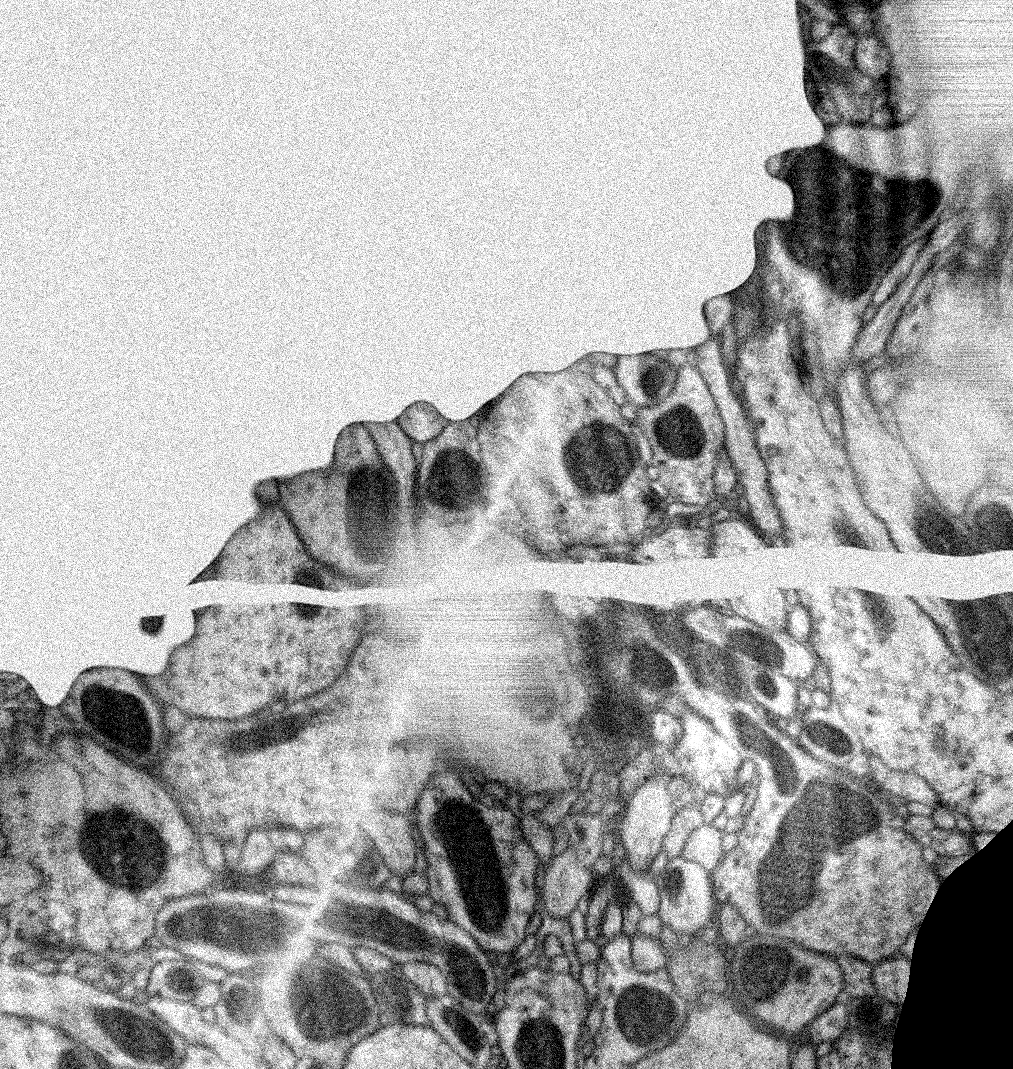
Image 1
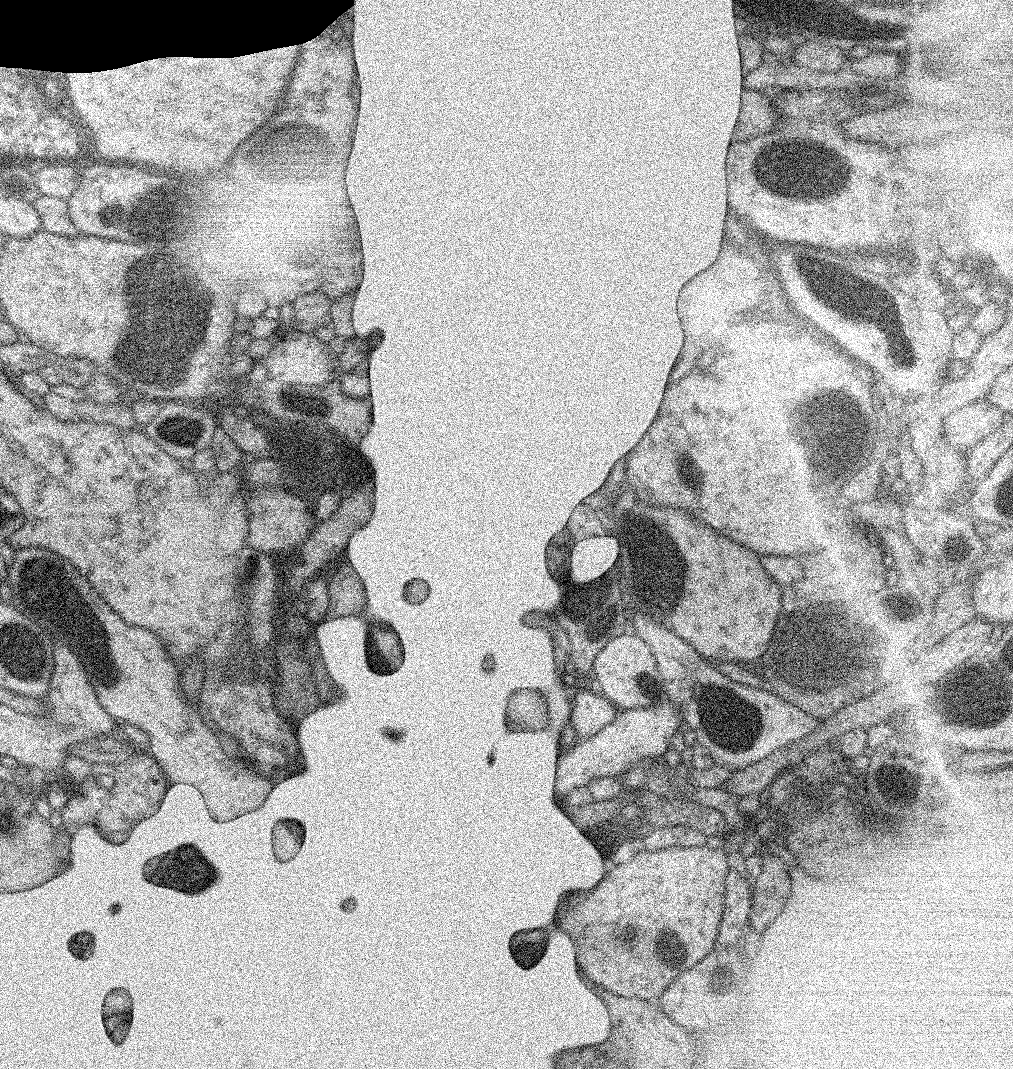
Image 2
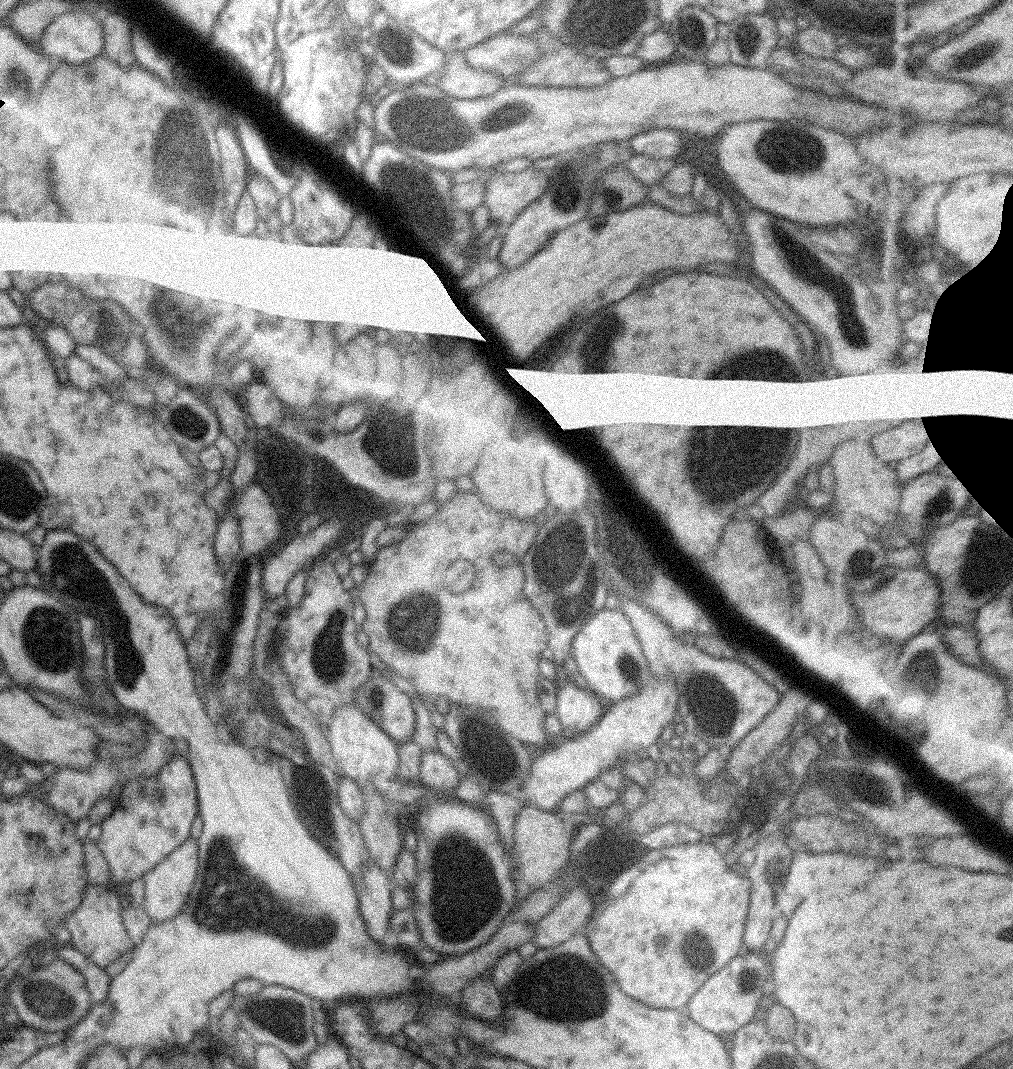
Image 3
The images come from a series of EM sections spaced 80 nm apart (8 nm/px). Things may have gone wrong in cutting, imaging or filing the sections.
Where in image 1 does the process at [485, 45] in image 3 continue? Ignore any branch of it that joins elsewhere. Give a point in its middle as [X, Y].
[395, 994]

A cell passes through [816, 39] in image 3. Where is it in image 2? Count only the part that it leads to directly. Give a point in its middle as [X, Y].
[812, 55]

